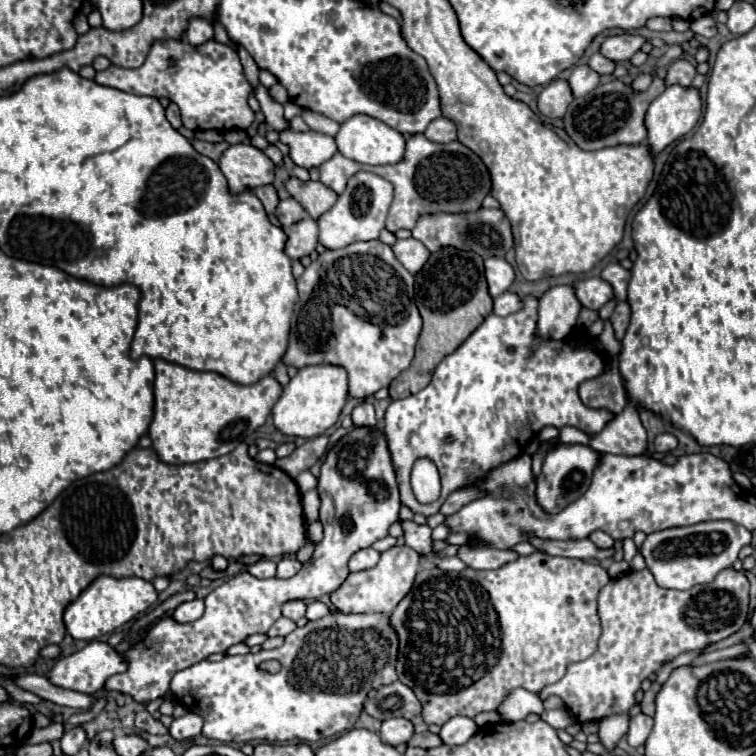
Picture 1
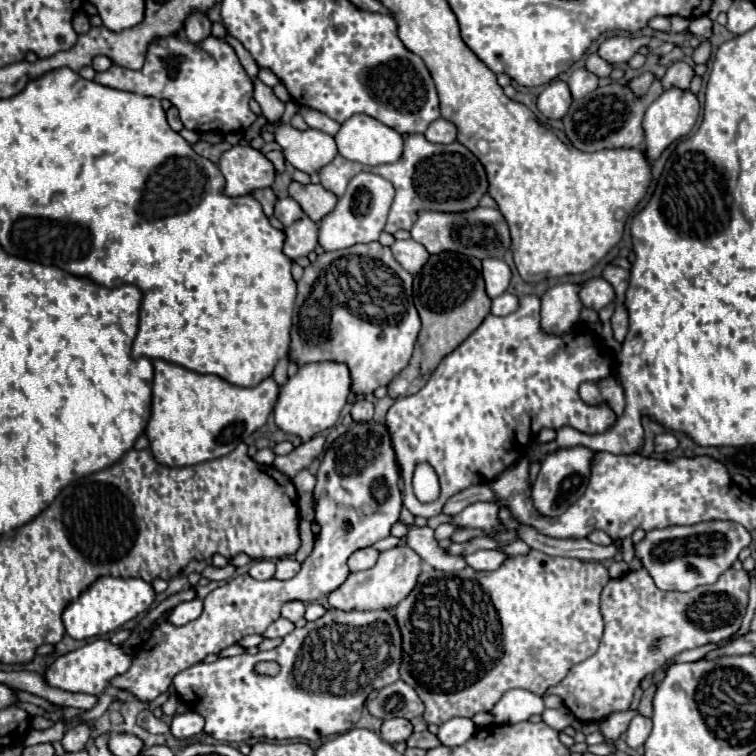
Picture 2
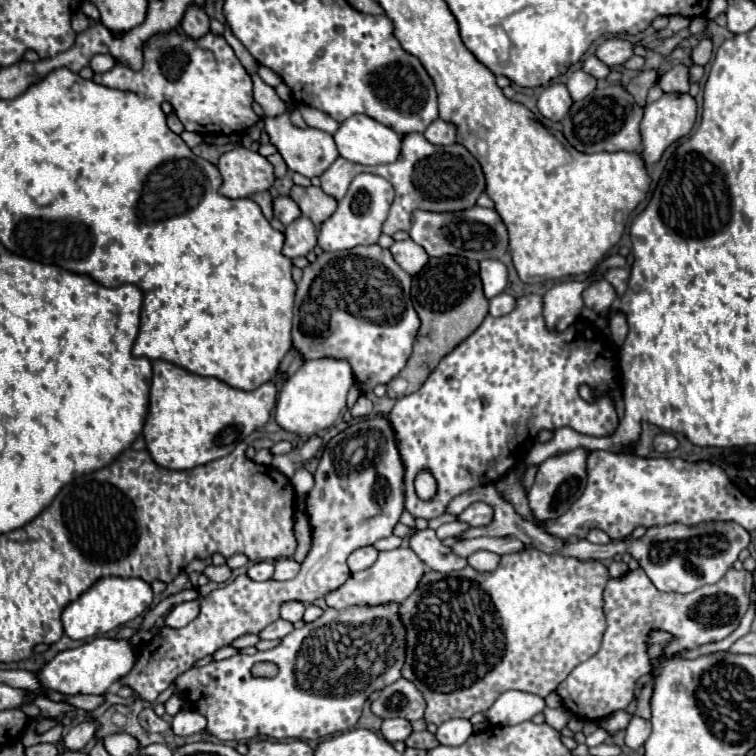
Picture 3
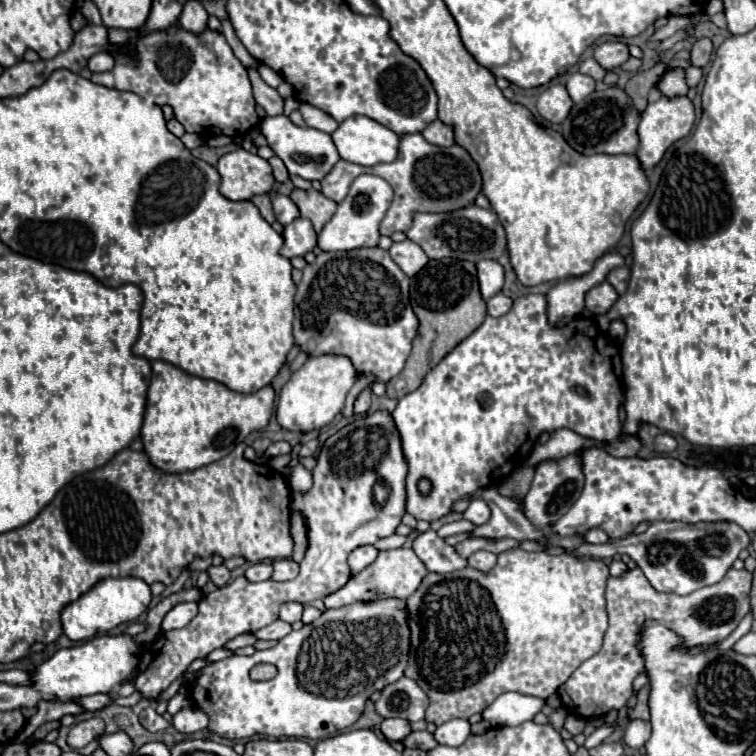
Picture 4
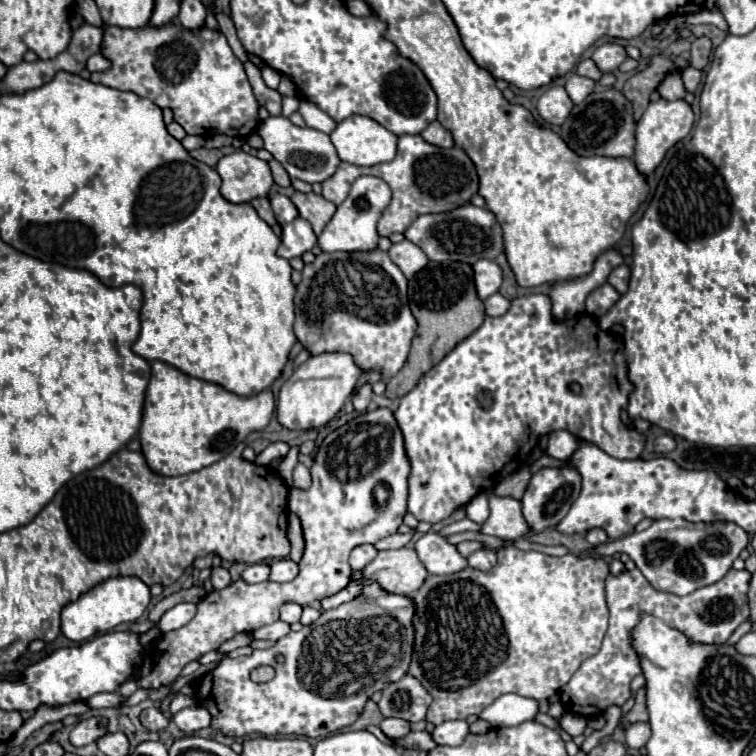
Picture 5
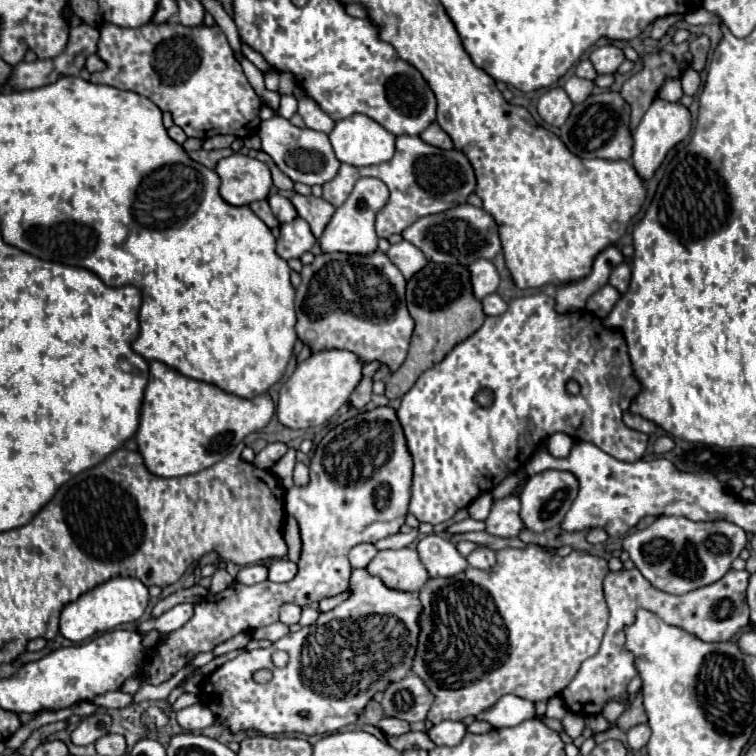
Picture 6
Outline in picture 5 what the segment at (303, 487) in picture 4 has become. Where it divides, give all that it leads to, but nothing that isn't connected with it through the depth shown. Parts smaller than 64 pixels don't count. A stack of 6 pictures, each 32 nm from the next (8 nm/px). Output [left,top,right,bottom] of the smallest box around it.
[294,464,312,488]

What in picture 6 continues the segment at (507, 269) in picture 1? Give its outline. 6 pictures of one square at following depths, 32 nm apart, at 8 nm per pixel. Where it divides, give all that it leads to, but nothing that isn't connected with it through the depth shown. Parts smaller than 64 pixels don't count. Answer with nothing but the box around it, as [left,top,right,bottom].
[468,260,500,300]

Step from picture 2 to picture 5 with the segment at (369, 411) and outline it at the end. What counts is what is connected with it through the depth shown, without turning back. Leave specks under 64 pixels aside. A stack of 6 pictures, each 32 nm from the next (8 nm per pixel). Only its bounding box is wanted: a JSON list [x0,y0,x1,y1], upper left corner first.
[352,382,372,412]

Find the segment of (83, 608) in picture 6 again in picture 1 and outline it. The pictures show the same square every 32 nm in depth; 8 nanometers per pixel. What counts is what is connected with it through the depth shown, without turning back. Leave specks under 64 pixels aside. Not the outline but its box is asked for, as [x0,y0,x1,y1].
[64,576,156,640]

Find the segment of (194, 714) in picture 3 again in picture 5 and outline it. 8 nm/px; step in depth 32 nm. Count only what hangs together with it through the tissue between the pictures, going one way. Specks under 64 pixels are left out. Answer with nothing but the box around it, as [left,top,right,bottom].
[174,704,212,734]

